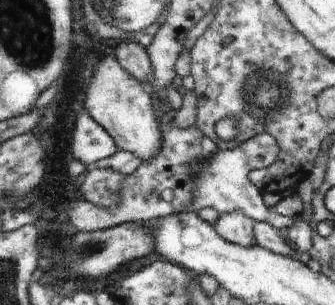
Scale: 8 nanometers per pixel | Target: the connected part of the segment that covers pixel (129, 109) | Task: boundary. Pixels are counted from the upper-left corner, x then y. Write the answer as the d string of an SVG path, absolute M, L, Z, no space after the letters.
M106 56L98 63L86 86L84 109L111 135L118 149L133 153L143 162L160 149L161 133L153 111L151 95L118 63L115 56Z

